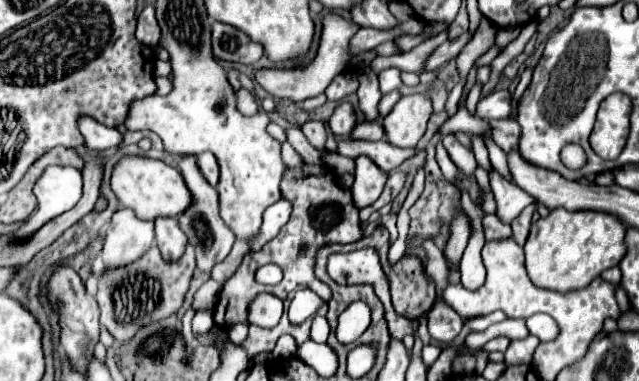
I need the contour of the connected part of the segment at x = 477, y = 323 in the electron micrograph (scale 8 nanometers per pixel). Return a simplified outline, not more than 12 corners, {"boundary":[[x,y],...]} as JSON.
{"boundary":[[498,312],[466,320],[472,332],[484,332],[488,326],[506,320],[506,314]]}

